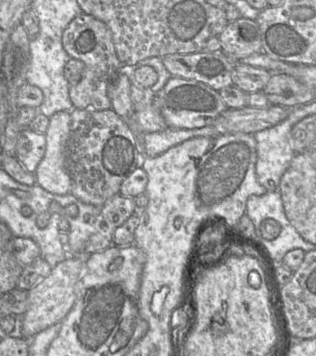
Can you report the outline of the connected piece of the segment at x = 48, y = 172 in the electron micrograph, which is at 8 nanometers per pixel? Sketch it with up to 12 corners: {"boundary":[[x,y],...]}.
{"boundary":[[69,111],[49,118],[45,154],[34,173],[52,194],[71,191]]}

